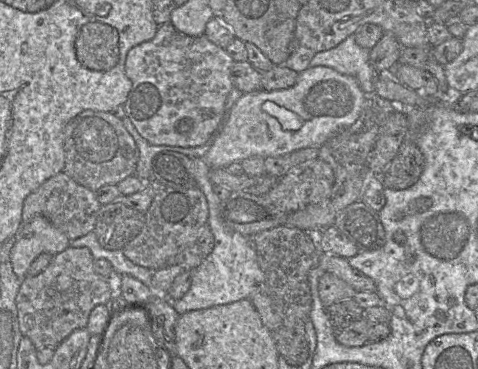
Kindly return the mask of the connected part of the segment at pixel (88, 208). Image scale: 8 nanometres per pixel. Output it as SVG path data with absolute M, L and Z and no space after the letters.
M60 172L47 179L26 197L22 210L22 224L29 223L35 216L43 216L73 241L94 230L101 206L95 192L78 184L64 172Z

